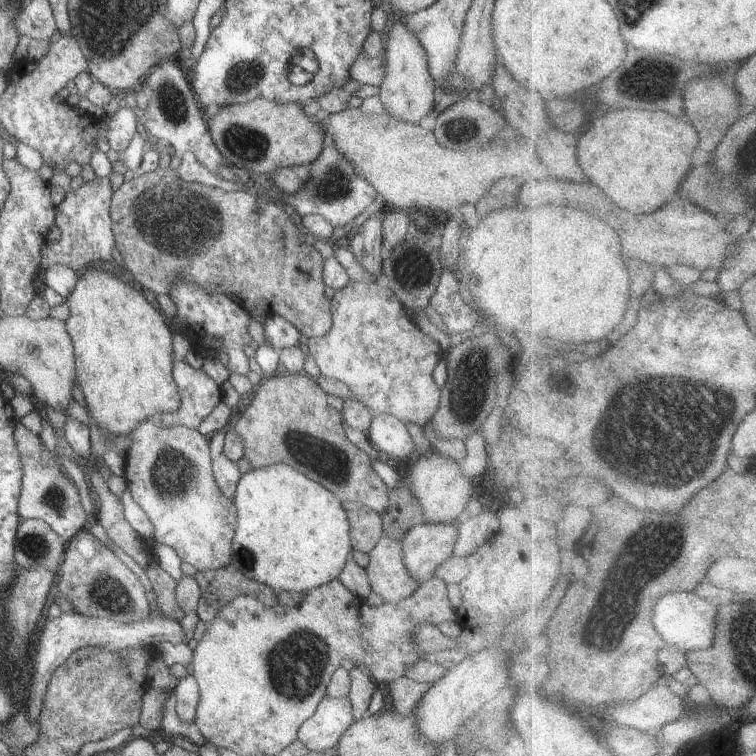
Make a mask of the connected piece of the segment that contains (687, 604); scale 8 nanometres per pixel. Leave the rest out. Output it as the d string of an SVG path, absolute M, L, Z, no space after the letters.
M666 594L656 606L656 626L670 644L676 644L684 650L706 650L716 644L718 608L714 602L698 598L698 594Z

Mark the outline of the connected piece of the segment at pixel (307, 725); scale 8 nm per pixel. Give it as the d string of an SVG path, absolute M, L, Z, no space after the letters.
M324 697L317 706L312 718L306 719L298 731L298 740L302 741L309 751L324 752L337 746L344 731L356 721L353 715L351 700L348 697Z

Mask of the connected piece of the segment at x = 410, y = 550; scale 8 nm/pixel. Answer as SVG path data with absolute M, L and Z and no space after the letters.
M420 519L403 536L404 564L419 586L432 578L437 566L453 555L457 524L427 523Z

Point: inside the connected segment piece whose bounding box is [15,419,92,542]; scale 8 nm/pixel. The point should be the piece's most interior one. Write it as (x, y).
(46, 494)

